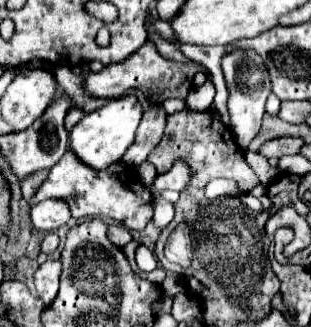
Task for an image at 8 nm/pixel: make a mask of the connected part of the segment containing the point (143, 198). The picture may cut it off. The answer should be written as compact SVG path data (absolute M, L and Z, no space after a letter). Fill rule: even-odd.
M70 148L62 156L62 160L50 170L48 180L38 188L36 196L30 200L30 206L46 198L66 198L70 202L70 212L74 218L106 216L122 222L130 230L144 230L148 218L152 218L154 214L152 194L146 190L142 182L138 182L138 178L128 174L126 164L112 164L108 170L98 172L78 162L78 156L74 156ZM116 176L126 176L126 178L116 178Z

